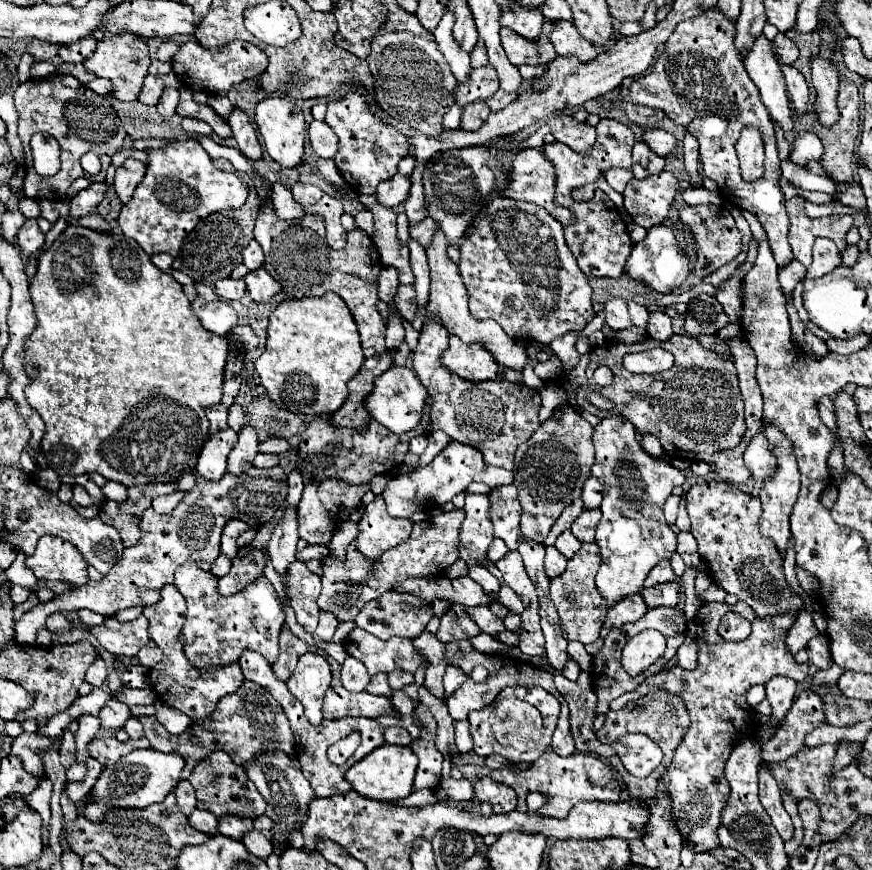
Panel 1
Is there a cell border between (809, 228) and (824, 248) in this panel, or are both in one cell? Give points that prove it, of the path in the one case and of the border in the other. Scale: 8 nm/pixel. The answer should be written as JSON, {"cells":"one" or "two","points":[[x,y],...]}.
{"cells":"two","points":[[807,268],[812,263],[812,248],[818,238],[832,239],[837,244],[841,253]]}

